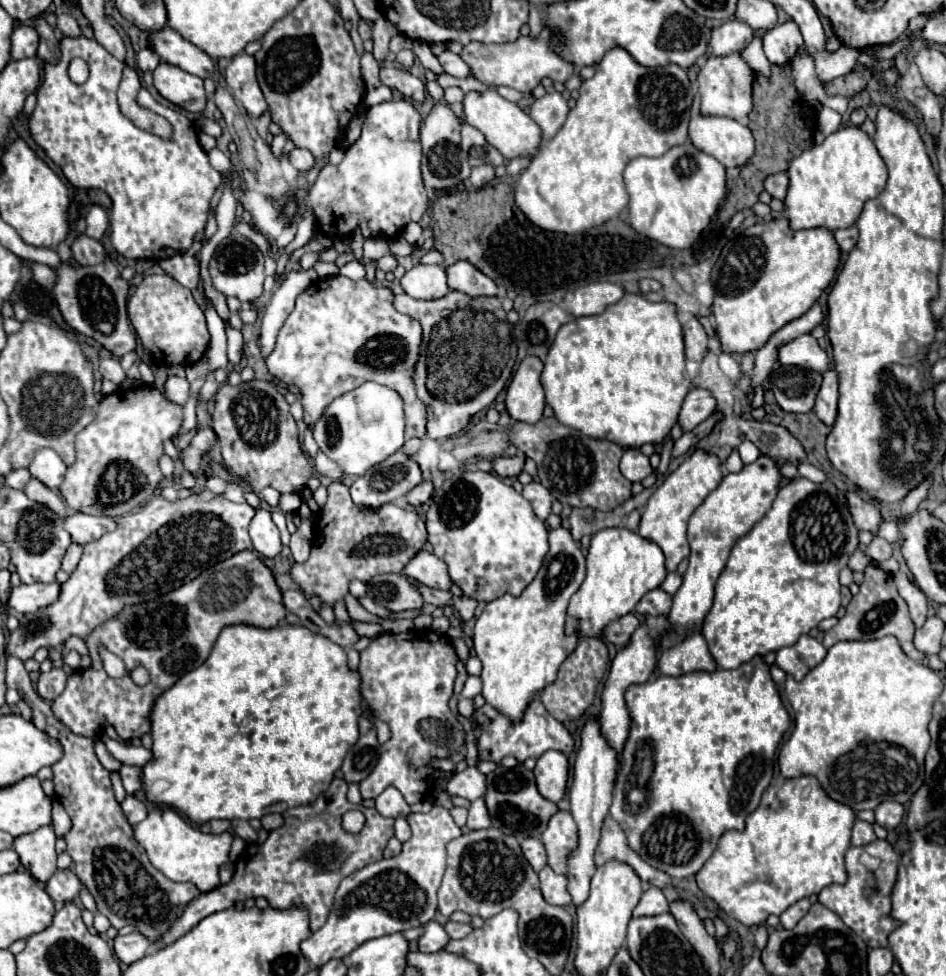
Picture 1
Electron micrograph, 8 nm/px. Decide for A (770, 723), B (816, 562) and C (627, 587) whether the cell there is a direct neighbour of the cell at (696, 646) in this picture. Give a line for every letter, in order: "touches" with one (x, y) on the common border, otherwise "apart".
A: touches (689, 673)
B: touches (708, 649)
C: apart

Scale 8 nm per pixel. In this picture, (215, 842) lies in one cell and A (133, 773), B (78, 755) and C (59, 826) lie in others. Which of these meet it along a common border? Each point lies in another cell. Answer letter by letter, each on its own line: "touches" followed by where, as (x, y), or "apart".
A: apart
B: touches (159, 869)
C: apart

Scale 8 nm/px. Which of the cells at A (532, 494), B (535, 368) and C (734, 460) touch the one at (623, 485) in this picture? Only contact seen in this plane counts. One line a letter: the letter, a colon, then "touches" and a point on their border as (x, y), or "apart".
A: touches (546, 488)
B: touches (526, 422)
C: apart

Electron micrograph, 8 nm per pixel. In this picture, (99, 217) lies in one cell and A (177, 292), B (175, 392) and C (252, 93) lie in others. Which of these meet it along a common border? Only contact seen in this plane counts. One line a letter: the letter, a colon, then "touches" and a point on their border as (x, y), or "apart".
A: apart
B: apart
C: apart

